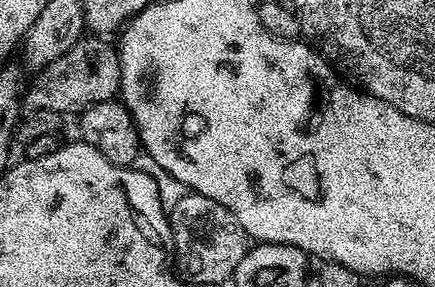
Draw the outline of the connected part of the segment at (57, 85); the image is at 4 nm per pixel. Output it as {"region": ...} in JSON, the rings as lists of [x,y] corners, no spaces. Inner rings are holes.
{"region":[[[99,37],[82,38],[78,43],[71,47],[62,57],[52,60],[47,67],[37,71],[35,78],[27,85],[23,91],[21,107],[25,113],[37,112],[38,110],[51,110],[61,116],[67,116],[73,112],[78,114],[92,104],[100,101],[115,99],[119,93],[121,72],[119,53],[112,47],[107,46],[108,42]]]}

